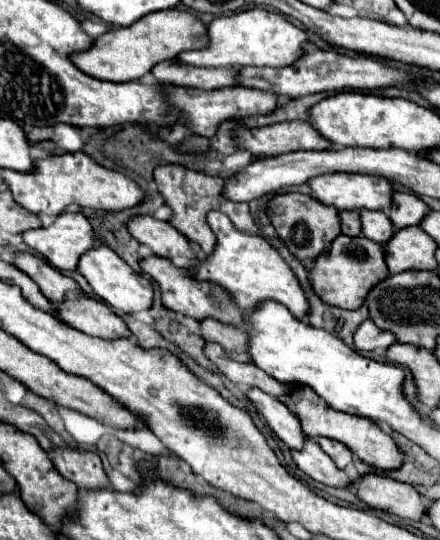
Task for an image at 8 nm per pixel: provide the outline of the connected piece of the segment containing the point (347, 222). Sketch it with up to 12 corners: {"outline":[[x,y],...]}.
{"outline":[[342,211],[342,233],[358,237],[360,219],[356,211]]}

